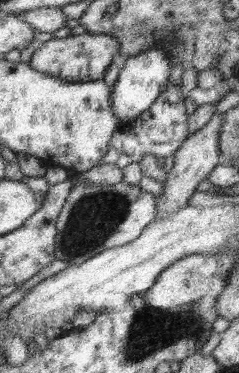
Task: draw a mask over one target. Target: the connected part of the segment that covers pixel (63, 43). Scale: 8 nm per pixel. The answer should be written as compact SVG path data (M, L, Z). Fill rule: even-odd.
M108 34L69 35L65 38L52 38L42 47L34 51L30 67L39 72L45 72L58 79L65 79L74 83L84 83L90 80L102 80L112 59L121 53L121 42Z

